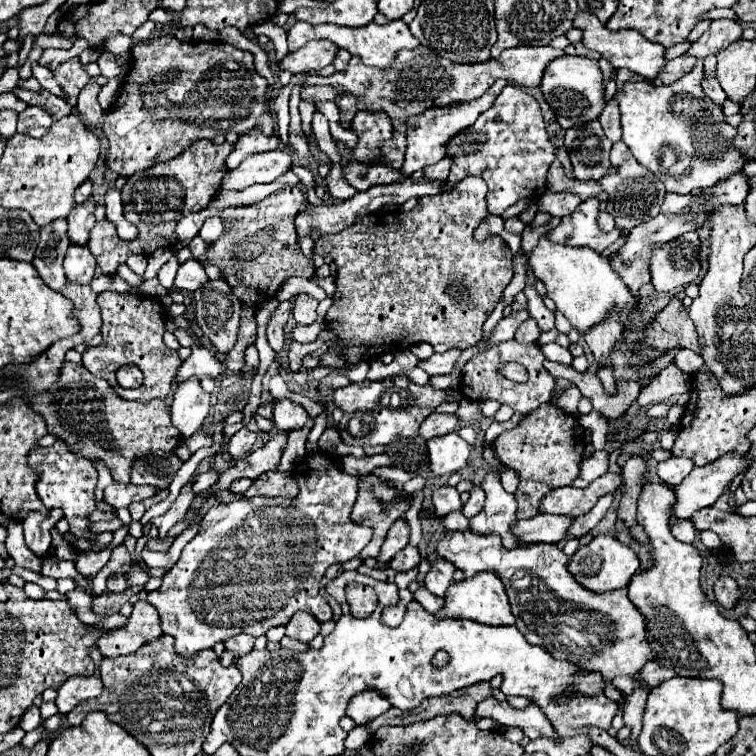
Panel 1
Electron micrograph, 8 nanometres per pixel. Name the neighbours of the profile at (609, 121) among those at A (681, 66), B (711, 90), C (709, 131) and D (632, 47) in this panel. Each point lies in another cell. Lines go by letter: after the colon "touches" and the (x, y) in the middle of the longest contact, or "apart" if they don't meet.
A: apart
B: apart
C: touches (619, 115)
D: apart

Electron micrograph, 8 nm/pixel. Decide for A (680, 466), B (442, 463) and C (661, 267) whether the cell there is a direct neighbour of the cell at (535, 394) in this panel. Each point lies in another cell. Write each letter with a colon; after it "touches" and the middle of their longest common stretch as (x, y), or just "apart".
A: apart
B: apart
C: apart

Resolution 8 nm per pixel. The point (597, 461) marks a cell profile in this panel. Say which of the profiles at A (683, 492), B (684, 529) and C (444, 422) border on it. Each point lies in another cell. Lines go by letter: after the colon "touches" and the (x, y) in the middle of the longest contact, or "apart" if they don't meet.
A: apart
B: apart
C: apart

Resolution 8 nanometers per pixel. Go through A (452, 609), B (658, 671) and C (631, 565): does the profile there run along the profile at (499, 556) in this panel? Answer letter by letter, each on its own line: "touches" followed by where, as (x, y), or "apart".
A: touches (503, 587)
B: touches (645, 663)
C: touches (585, 586)

